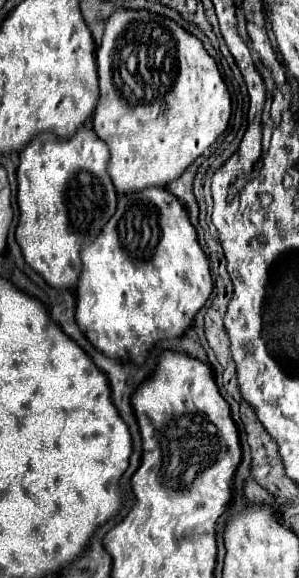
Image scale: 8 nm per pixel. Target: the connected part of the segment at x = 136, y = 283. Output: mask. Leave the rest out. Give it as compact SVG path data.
M151 187L151 189L145 189L141 193L133 193L133 195L129 195L129 193L127 195L119 195L117 211L107 221L107 227L103 227L103 231L99 231L99 235L93 239L93 243L87 243L87 245L81 247L81 261L83 261L83 269L81 269L81 275L79 275L79 281L77 281L77 313L75 313L75 321L77 321L79 329L81 329L81 333L89 339L89 343L95 345L101 353L105 353L107 357L113 357L113 359L143 363L145 361L145 353L159 339L181 337L185 333L185 329L191 327L197 311L205 305L205 301L209 299L211 289L213 289L207 257L205 257L203 249L197 243L197 233L195 233L193 225L189 223L185 207L181 205L181 201L175 195L171 195L167 189L159 189L159 187Z

